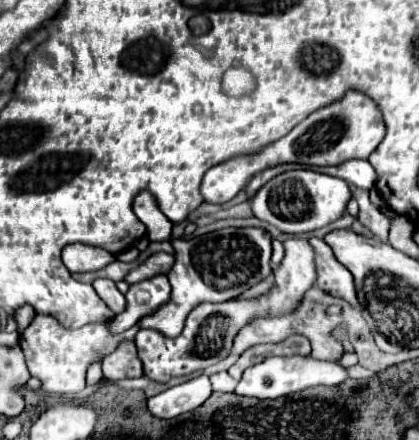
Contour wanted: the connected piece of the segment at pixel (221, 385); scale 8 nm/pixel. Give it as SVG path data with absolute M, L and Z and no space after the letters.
M226 371L210 375L210 381L212 381L212 389L218 393L232 393L236 387L236 381Z

